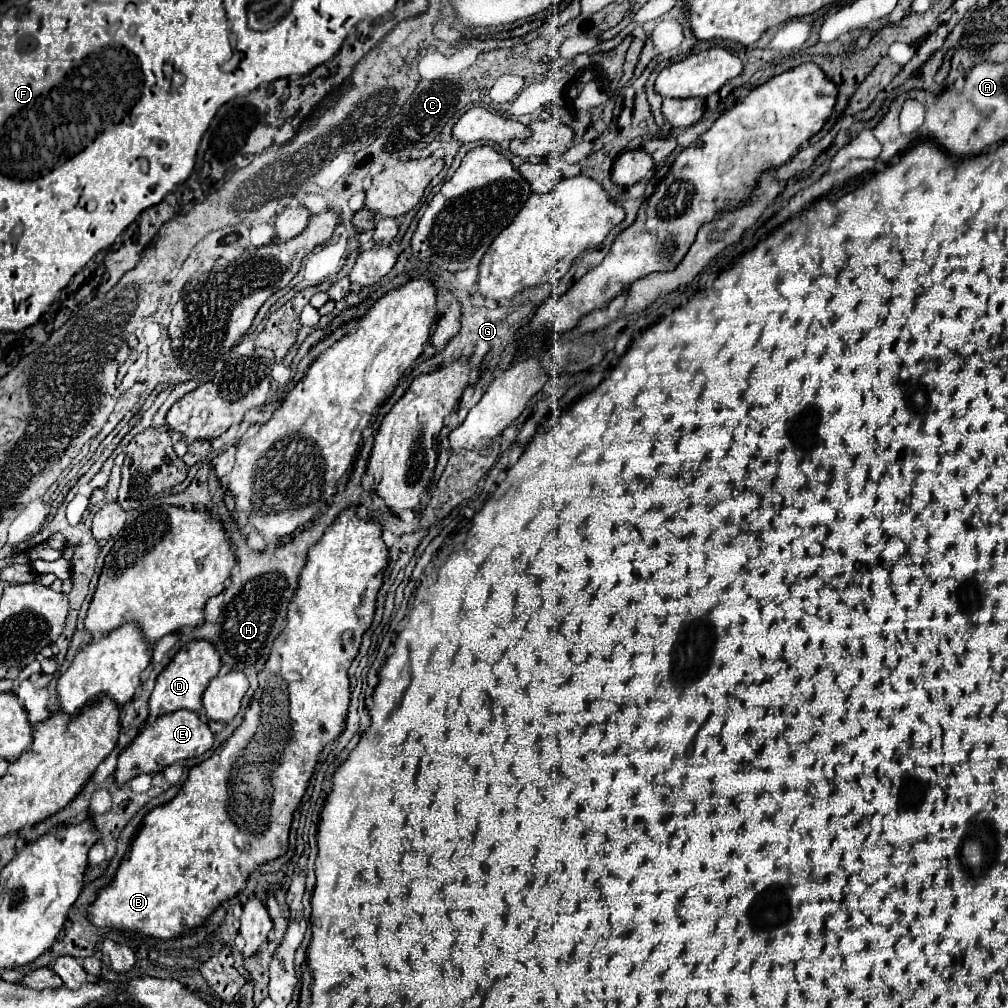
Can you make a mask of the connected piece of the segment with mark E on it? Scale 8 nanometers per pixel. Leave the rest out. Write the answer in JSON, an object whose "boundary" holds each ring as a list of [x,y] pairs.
{"boundary":[[[180,710],[180,712],[172,712],[168,716],[160,716],[152,722],[148,722],[148,726],[144,726],[140,730],[140,734],[132,740],[132,744],[128,744],[120,752],[118,766],[114,770],[114,782],[116,782],[116,786],[124,786],[126,782],[134,780],[136,776],[140,776],[144,772],[148,772],[148,774],[162,772],[166,766],[170,766],[178,760],[188,760],[188,758],[208,752],[212,748],[212,742],[214,742],[214,736],[208,730],[208,724],[198,714]]]}

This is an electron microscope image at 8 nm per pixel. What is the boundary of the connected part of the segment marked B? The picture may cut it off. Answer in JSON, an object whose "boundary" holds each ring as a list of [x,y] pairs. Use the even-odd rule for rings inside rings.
{"boundary":[[[348,508],[344,514],[338,516],[338,520],[324,532],[324,536],[320,538],[318,544],[314,544],[314,548],[310,548],[308,552],[308,560],[306,566],[300,574],[298,580],[298,592],[292,598],[292,604],[288,608],[288,624],[286,628],[280,632],[280,636],[276,638],[276,644],[270,652],[270,658],[264,666],[264,670],[260,672],[260,686],[256,690],[256,696],[250,704],[250,708],[246,710],[242,724],[234,730],[234,734],[220,746],[214,750],[214,754],[200,762],[198,766],[194,766],[190,770],[190,776],[186,778],[186,782],[182,784],[180,792],[164,806],[156,806],[152,808],[144,820],[142,826],[138,830],[138,834],[134,836],[130,850],[126,852],[126,856],[120,860],[120,866],[112,878],[110,884],[106,884],[104,888],[98,890],[96,900],[88,906],[88,920],[92,926],[96,928],[108,928],[108,930],[128,930],[128,932],[140,932],[144,936],[150,936],[154,940],[174,940],[180,936],[188,936],[190,932],[194,932],[196,928],[200,928],[214,912],[220,904],[224,904],[226,900],[232,900],[234,896],[238,896],[248,882],[248,876],[260,868],[262,864],[276,860],[278,856],[282,856],[288,850],[288,834],[290,834],[290,826],[292,826],[292,818],[296,808],[300,806],[300,800],[308,788],[308,782],[314,774],[314,766],[318,762],[318,754],[320,750],[334,742],[342,730],[344,730],[344,720],[348,714],[348,704],[350,704],[350,682],[348,682],[348,668],[352,664],[352,660],[358,654],[358,648],[362,644],[362,634],[368,630],[368,626],[372,624],[374,618],[374,608],[376,608],[376,594],[378,588],[382,584],[382,570],[388,564],[388,548],[382,540],[382,528],[378,522],[362,522],[356,516],[356,508]]]}

